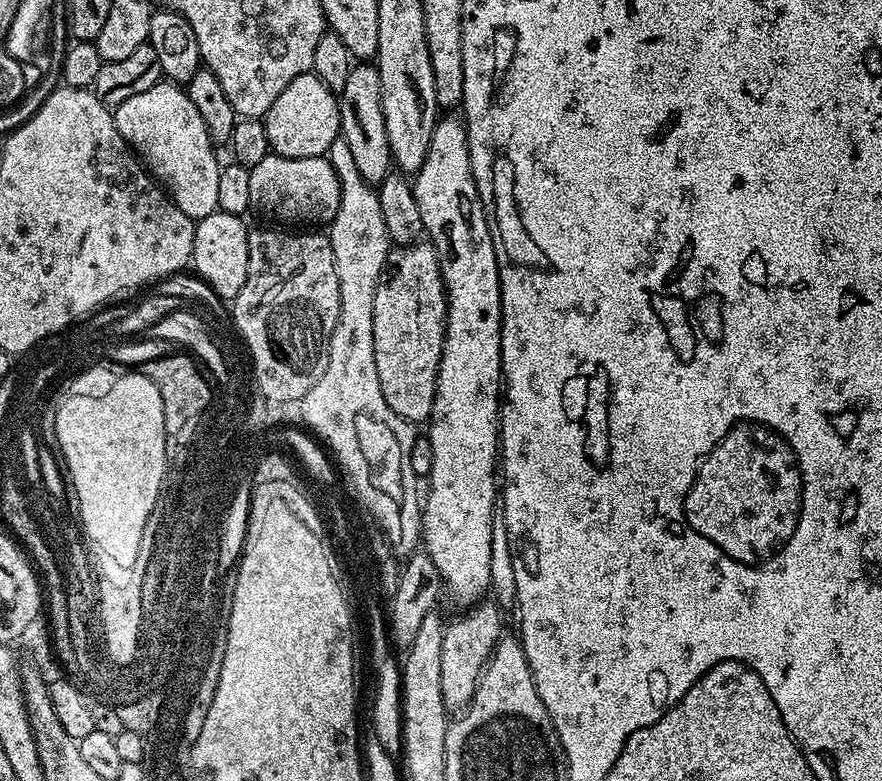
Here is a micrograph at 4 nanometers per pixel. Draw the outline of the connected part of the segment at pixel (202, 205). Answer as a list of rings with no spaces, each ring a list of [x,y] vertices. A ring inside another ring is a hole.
[[[161,82],[150,86],[150,90],[142,90],[142,94],[133,94],[131,98],[126,98],[126,102],[122,102],[113,111],[112,117],[118,126],[118,134],[122,134],[128,147],[146,165],[147,171],[157,181],[162,182],[178,210],[182,210],[182,214],[186,214],[195,222],[217,211],[218,174],[222,164],[221,161],[216,161],[217,149],[206,130],[206,122],[202,122],[202,114],[198,114],[194,102],[190,102],[187,91],[181,85]]]

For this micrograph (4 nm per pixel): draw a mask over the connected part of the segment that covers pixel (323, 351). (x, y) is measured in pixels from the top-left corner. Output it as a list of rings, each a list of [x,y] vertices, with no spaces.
[[[253,227],[248,233],[246,286],[238,290],[236,299],[230,304],[230,316],[233,321],[236,319],[244,348],[256,355],[258,374],[274,374],[276,382],[282,382],[282,386],[288,386],[290,392],[298,394],[298,401],[316,385],[326,370],[330,338],[340,309],[334,250],[323,231],[306,231],[310,232],[279,232],[276,228]]]

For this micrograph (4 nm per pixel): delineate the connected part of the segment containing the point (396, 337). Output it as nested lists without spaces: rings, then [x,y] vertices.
[[[417,242],[393,251],[390,267],[381,276],[374,294],[374,366],[378,366],[378,382],[382,386],[386,406],[390,406],[390,410],[394,410],[394,414],[398,414],[403,420],[427,421],[432,415],[447,329],[448,292],[444,288],[436,249],[431,243]]]

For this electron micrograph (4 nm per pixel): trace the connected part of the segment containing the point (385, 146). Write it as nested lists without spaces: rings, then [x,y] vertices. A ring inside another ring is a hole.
[[[356,62],[346,78],[346,86],[338,93],[340,101],[340,135],[350,146],[350,154],[366,182],[378,186],[392,173],[392,151],[386,138],[386,118],[382,114],[382,82],[375,63]]]

